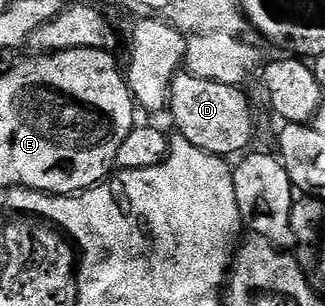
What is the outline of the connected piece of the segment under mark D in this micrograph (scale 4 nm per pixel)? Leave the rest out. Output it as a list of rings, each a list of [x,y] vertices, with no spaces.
[[[185,71],[175,72],[170,82],[168,114],[178,128],[177,136],[200,151],[223,159],[229,158],[229,153],[241,154],[249,150],[250,140],[254,137],[254,121],[250,118],[250,105],[240,92],[239,88],[232,85],[196,79]]]

